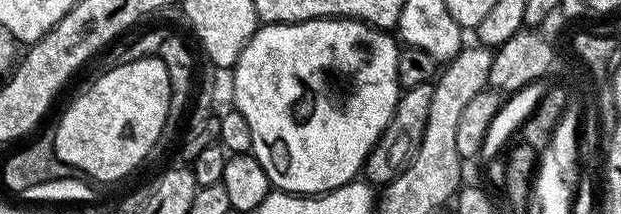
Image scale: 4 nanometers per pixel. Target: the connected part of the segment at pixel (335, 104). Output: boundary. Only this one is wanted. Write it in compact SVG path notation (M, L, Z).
M323 17L316 21L265 23L258 28L251 40L243 47L237 64L232 68L234 73L233 104L241 112L243 119L247 119L247 124L251 126L253 158L261 164L263 171L267 171L270 186L274 190L298 195L320 195L358 180L359 174L364 170L365 161L369 158L369 152L373 150L375 143L391 123L391 119L397 113L397 105L401 102L403 90L399 83L400 54L398 38L392 32L375 29L372 25L366 25L364 21Z

